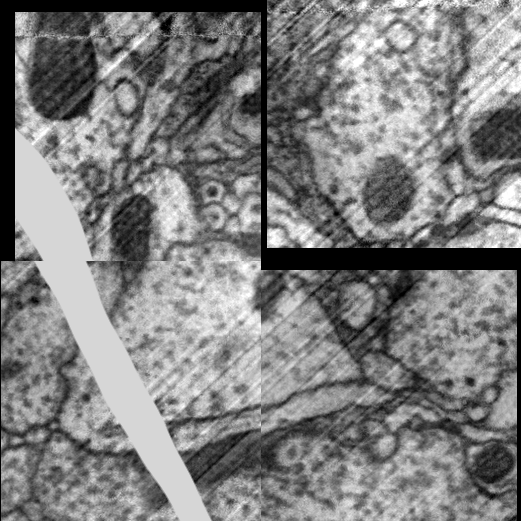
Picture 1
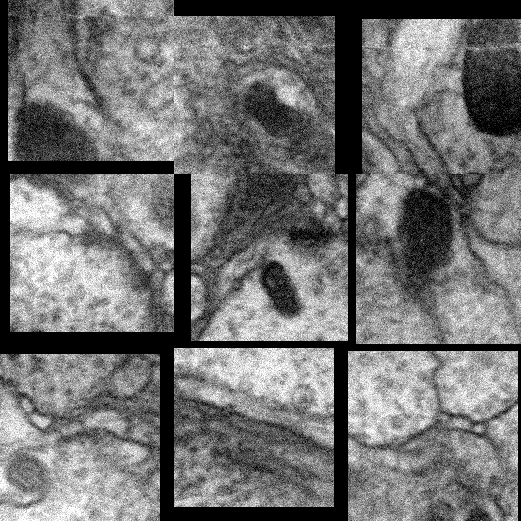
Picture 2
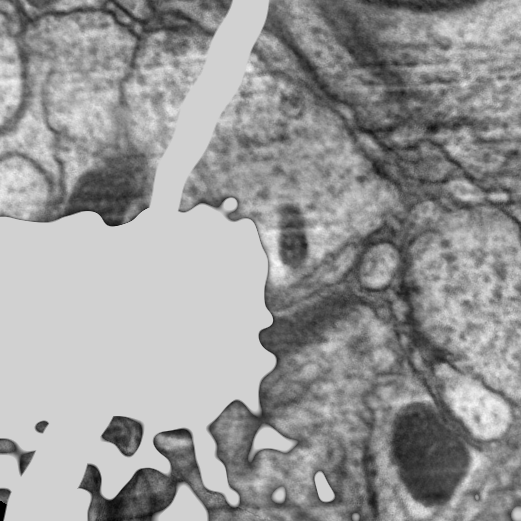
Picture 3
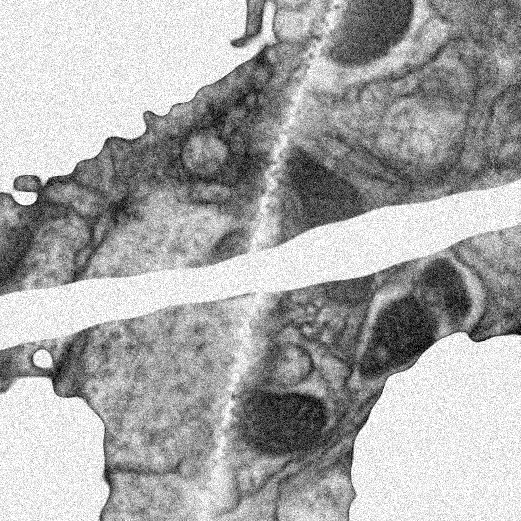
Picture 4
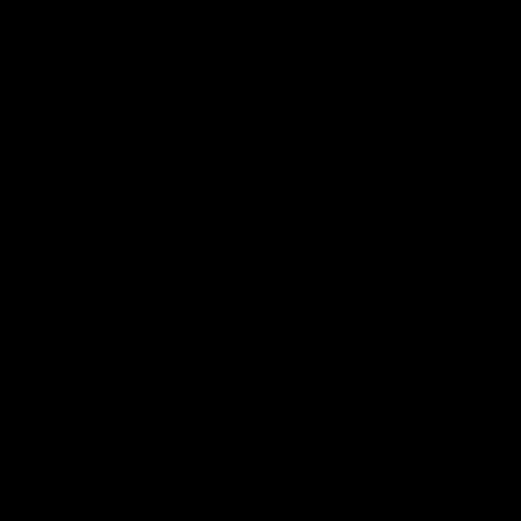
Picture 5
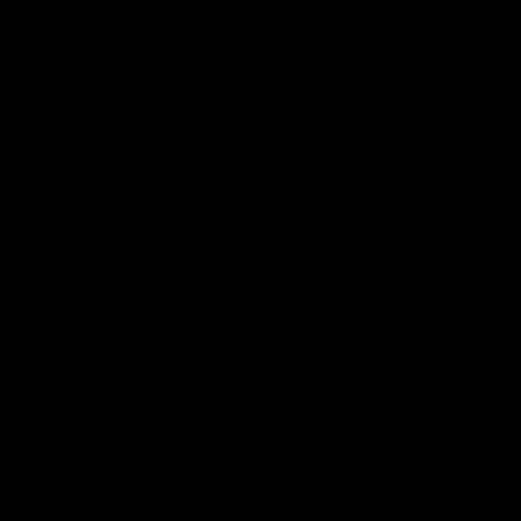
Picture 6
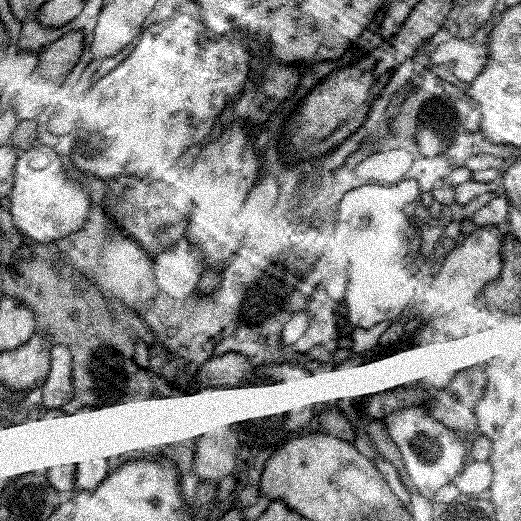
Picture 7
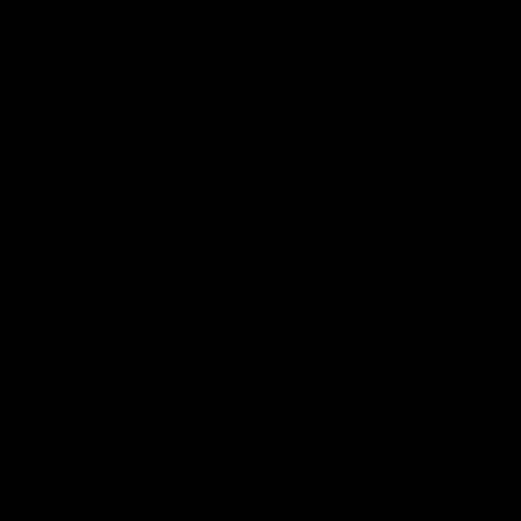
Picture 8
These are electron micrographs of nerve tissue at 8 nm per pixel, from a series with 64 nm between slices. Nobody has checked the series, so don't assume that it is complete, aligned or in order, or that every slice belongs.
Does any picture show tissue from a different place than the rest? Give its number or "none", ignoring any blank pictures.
7

